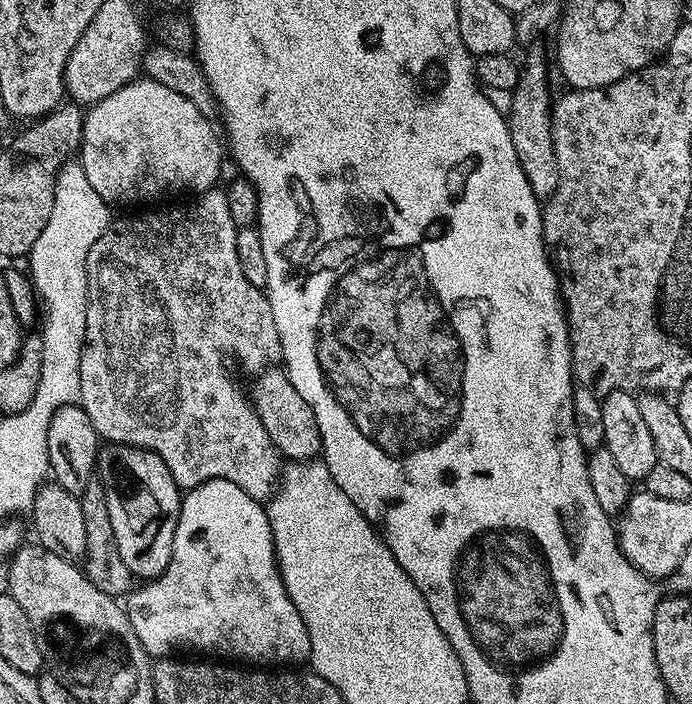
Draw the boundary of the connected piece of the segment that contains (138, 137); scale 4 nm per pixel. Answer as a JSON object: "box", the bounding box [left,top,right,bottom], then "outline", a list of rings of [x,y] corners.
{"box":[78,78,226,206],"outline":[[[137,78],[84,112],[84,139],[78,149],[78,163],[86,170],[90,186],[110,206],[144,206],[147,200],[160,200],[179,192],[206,192],[217,187],[220,163],[224,156],[226,160],[221,137],[218,132],[216,137],[212,123],[194,102],[162,86],[162,82]]]}

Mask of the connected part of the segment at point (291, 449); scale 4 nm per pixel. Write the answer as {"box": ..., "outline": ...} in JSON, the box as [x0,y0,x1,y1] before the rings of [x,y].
{"box":[250,370,320,462],"outline":[[[268,370],[253,380],[256,381],[252,384],[252,392],[250,388],[250,403],[256,409],[262,426],[266,426],[266,434],[270,434],[270,442],[274,442],[281,457],[292,462],[319,457],[320,431],[318,422],[314,422],[314,410],[310,410],[310,406],[306,406],[306,401],[302,399],[302,394],[294,390],[288,373],[283,370]]]}

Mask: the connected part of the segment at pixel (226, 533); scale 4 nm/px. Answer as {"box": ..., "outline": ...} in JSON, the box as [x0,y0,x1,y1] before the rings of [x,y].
{"box":[126,480,310,666],"outline":[[[208,480],[205,484],[199,484],[197,488],[189,488],[183,493],[178,526],[174,530],[174,546],[170,554],[170,562],[157,580],[141,583],[127,597],[126,611],[130,626],[134,626],[134,634],[138,634],[138,642],[142,642],[145,652],[153,658],[168,658],[173,654],[183,653],[180,652],[183,648],[189,648],[192,651],[189,653],[192,654],[219,658],[224,662],[243,662],[248,666],[300,666],[303,660],[305,663],[310,657],[310,634],[306,634],[306,622],[302,622],[302,614],[298,614],[294,602],[290,602],[290,594],[286,594],[286,586],[280,577],[280,567],[276,565],[274,538],[265,505],[261,501],[250,498],[250,494],[242,490],[242,486],[234,486],[234,482],[229,480]]]}

